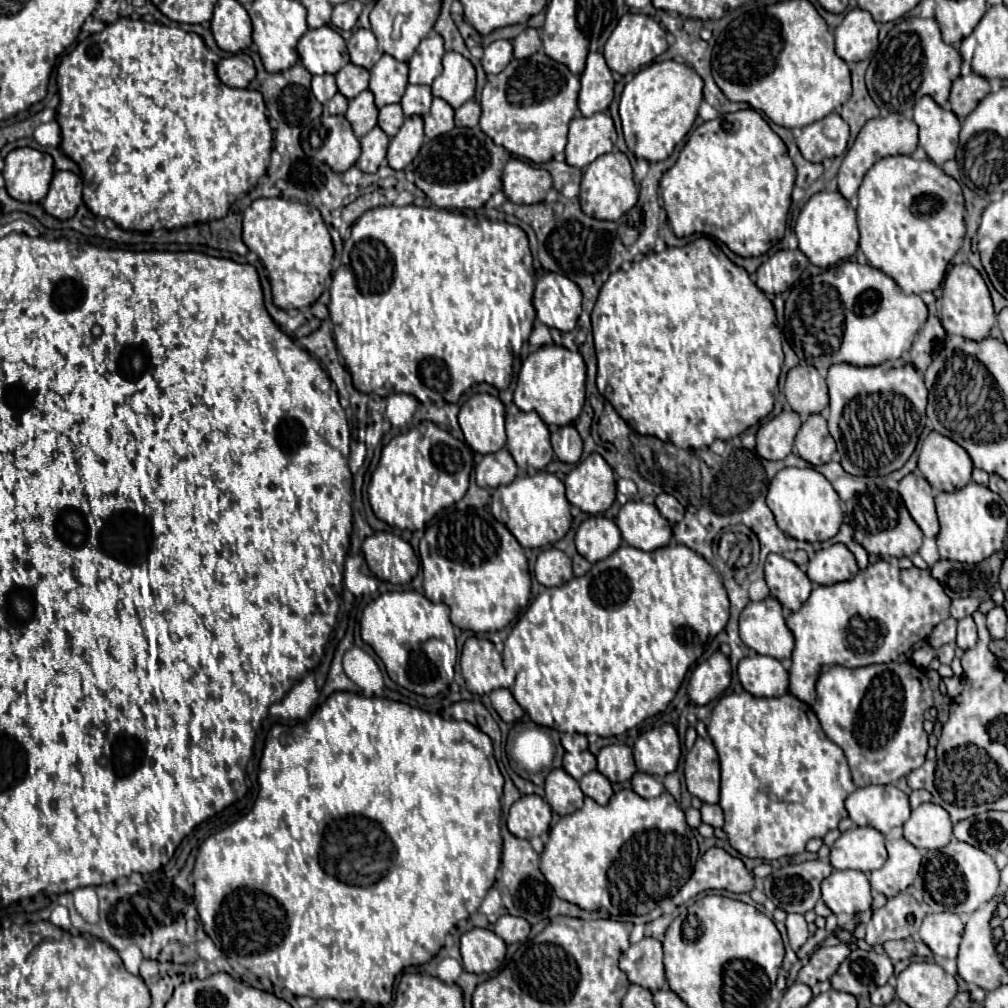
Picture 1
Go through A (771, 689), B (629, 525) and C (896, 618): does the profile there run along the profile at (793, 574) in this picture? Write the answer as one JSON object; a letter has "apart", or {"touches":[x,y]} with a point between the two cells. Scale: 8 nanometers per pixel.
{"A":"apart","B":"apart","C":{"touches":[803,603]}}

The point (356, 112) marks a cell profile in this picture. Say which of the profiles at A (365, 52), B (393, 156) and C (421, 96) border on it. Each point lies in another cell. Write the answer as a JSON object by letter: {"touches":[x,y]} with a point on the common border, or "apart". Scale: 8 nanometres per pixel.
{"A":"apart","B":"apart","C":"apart"}

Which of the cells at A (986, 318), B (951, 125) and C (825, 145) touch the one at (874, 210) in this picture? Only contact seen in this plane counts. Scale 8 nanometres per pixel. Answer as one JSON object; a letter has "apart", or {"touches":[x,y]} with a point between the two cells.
{"A":{"touches":[945,272]},"B":{"touches":[933,163]},"C":"apart"}

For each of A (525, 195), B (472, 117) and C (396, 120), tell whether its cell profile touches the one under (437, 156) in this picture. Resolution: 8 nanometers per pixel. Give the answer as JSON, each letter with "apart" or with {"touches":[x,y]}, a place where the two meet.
{"A":{"touches":[500,179]},"B":{"touches":[466,127]},"C":"apart"}

